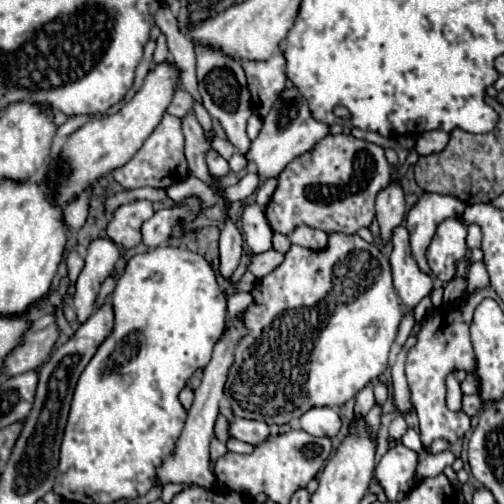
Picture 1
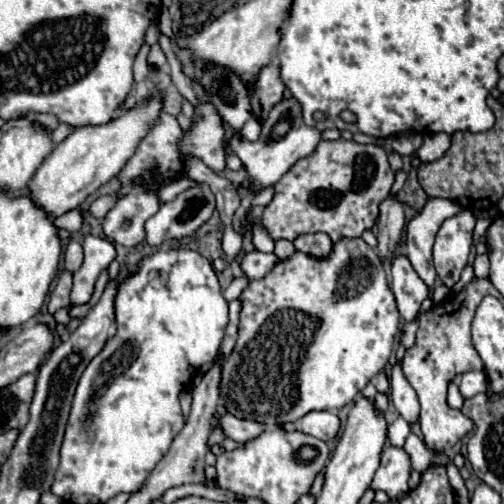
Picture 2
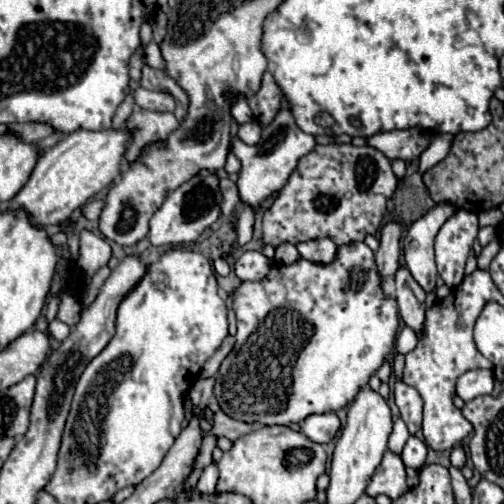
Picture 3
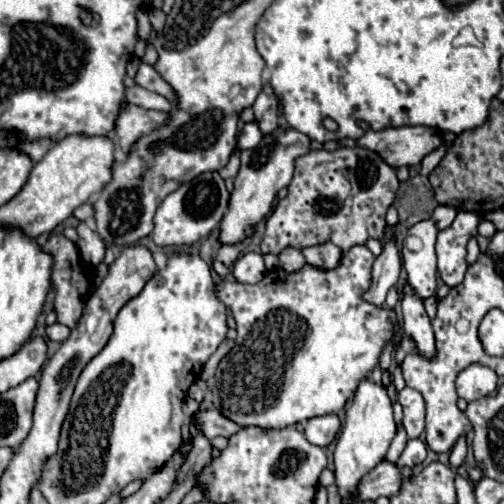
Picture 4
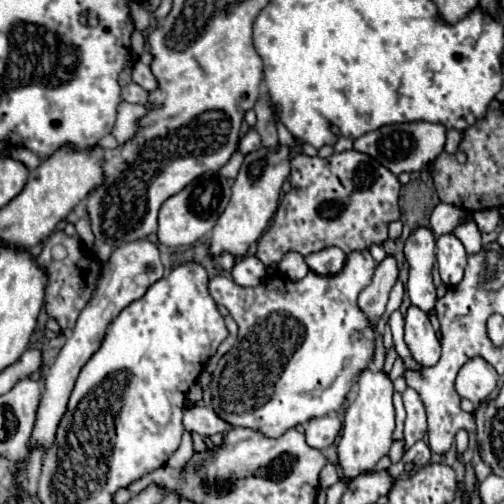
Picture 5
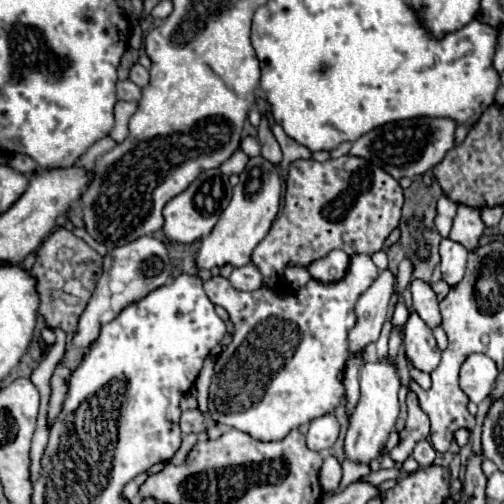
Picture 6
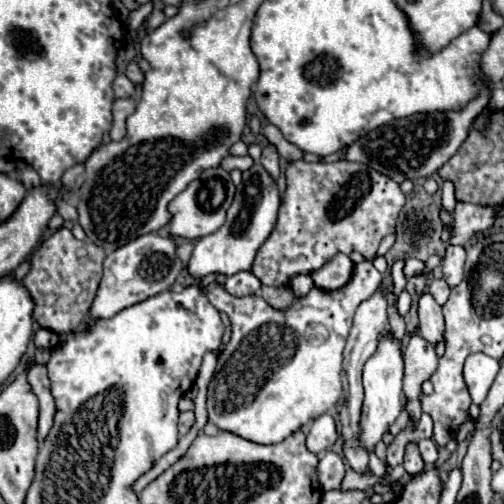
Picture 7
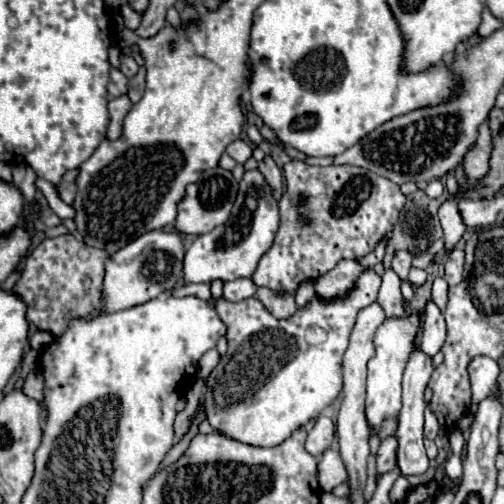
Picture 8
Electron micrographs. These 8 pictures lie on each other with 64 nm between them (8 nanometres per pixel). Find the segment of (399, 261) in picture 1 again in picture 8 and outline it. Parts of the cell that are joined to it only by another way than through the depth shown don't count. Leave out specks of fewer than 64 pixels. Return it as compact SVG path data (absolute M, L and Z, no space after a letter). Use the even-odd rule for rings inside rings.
M416 350L412 354L412 360L408 362L408 368L404 370L404 380L402 380L402 388L404 388L404 404L402 410L398 414L398 428L396 428L396 440L398 440L398 450L396 450L396 466L404 476L414 476L414 474L424 474L428 470L428 456L424 450L424 410L426 410L426 402L424 402L424 390L428 386L430 374L432 374L432 358L424 356L424 352Z

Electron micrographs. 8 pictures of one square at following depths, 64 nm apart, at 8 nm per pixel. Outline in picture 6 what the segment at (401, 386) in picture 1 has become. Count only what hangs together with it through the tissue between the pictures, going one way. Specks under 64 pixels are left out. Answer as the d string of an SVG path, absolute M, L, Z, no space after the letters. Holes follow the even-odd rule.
M408 392L408 418L406 418L406 426L404 430L400 432L400 442L396 448L390 450L390 458L396 462L396 464L402 464L408 454L414 450L414 446L420 442L420 440L426 440L430 436L430 420L428 416L420 410L418 406L418 400L416 400L416 394L414 392Z

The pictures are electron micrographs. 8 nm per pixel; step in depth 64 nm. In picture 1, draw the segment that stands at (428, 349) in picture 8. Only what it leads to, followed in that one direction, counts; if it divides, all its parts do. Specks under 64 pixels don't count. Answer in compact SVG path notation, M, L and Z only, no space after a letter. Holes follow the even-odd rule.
M424 194L416 202L416 206L406 216L406 228L410 232L410 248L412 256L418 264L418 268L432 276L426 250L432 242L432 236L436 234L436 228L446 218L462 216L466 204L460 202L454 196L442 196L442 194Z

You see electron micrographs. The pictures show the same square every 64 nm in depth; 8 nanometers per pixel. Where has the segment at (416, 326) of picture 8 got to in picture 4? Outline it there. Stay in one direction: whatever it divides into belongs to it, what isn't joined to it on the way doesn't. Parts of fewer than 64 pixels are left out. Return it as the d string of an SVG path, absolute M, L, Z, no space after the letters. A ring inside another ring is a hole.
M364 378L356 390L352 406L346 410L346 424L340 432L340 438L334 450L336 486L342 498L356 492L360 478L384 460L394 436L396 436L396 424L394 424L392 402L388 398L386 386L382 382L372 382Z

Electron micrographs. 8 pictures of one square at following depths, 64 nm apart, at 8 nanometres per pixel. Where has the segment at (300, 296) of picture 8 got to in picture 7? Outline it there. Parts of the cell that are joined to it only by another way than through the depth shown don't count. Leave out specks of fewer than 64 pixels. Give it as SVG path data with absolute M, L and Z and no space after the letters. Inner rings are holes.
M296 276L296 280L292 280L290 288L292 288L294 296L300 300L300 298L304 298L314 288L314 282L312 282L310 276Z

